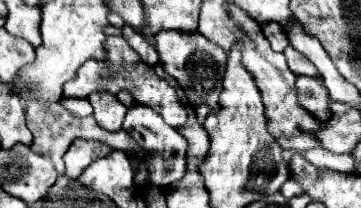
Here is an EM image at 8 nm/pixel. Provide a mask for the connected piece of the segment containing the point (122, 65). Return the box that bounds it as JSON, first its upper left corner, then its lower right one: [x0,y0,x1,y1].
[64,37,186,127]

